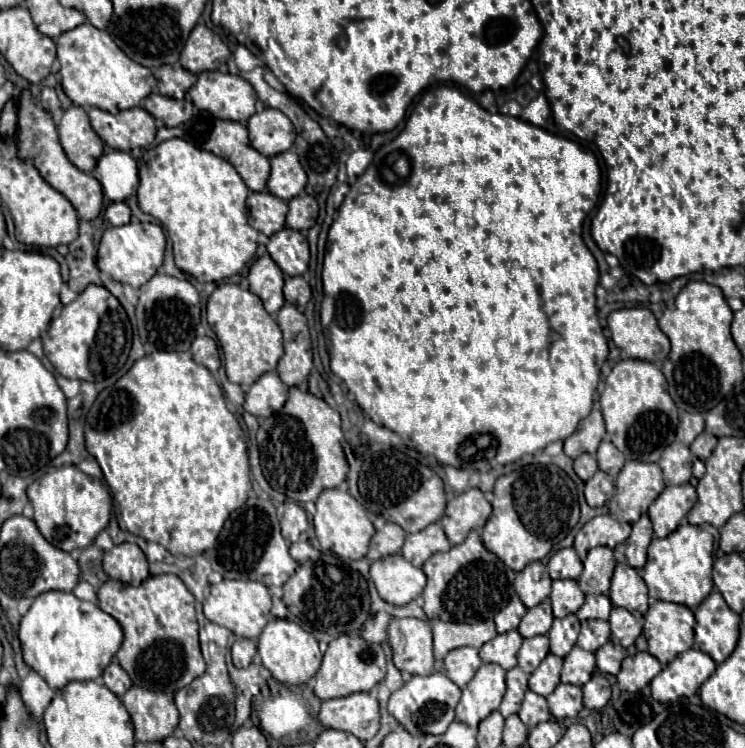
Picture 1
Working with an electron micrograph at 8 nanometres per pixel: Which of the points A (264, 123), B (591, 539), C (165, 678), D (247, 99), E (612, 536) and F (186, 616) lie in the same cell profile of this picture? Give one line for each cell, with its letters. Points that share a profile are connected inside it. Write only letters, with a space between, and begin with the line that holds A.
A
B E
C F
D

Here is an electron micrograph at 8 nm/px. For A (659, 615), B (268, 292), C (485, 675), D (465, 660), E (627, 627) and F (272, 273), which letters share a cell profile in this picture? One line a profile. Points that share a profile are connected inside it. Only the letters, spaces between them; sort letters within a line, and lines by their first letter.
A
B F
C
D
E

